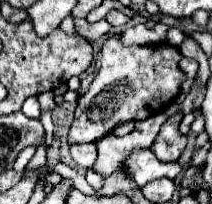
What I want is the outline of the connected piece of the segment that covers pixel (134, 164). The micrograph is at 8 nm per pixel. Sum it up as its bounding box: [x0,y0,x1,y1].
[120,149,182,187]

